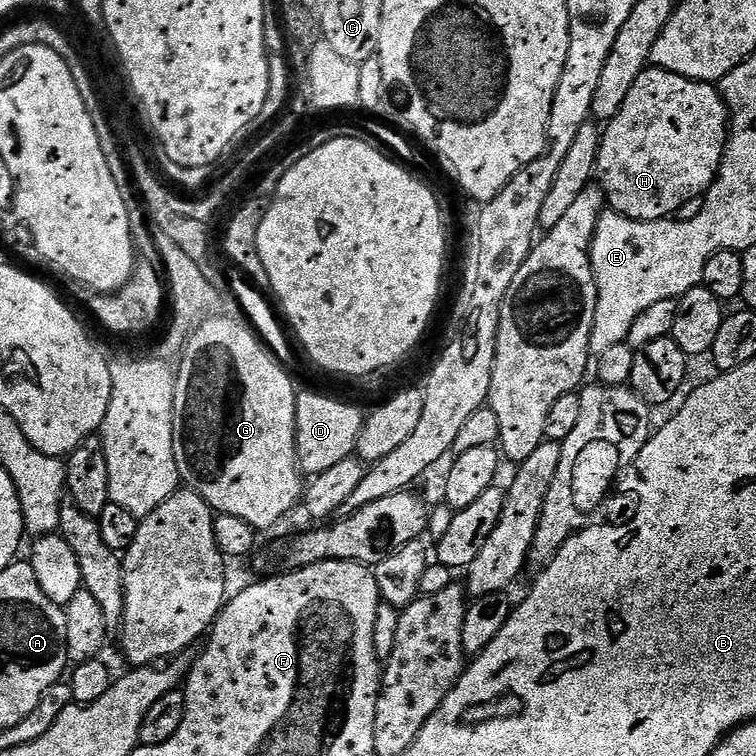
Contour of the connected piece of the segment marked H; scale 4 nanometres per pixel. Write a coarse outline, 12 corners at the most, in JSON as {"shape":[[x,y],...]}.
{"shape":[[645,68],[600,137],[607,207],[675,217],[716,181],[716,84]]}

